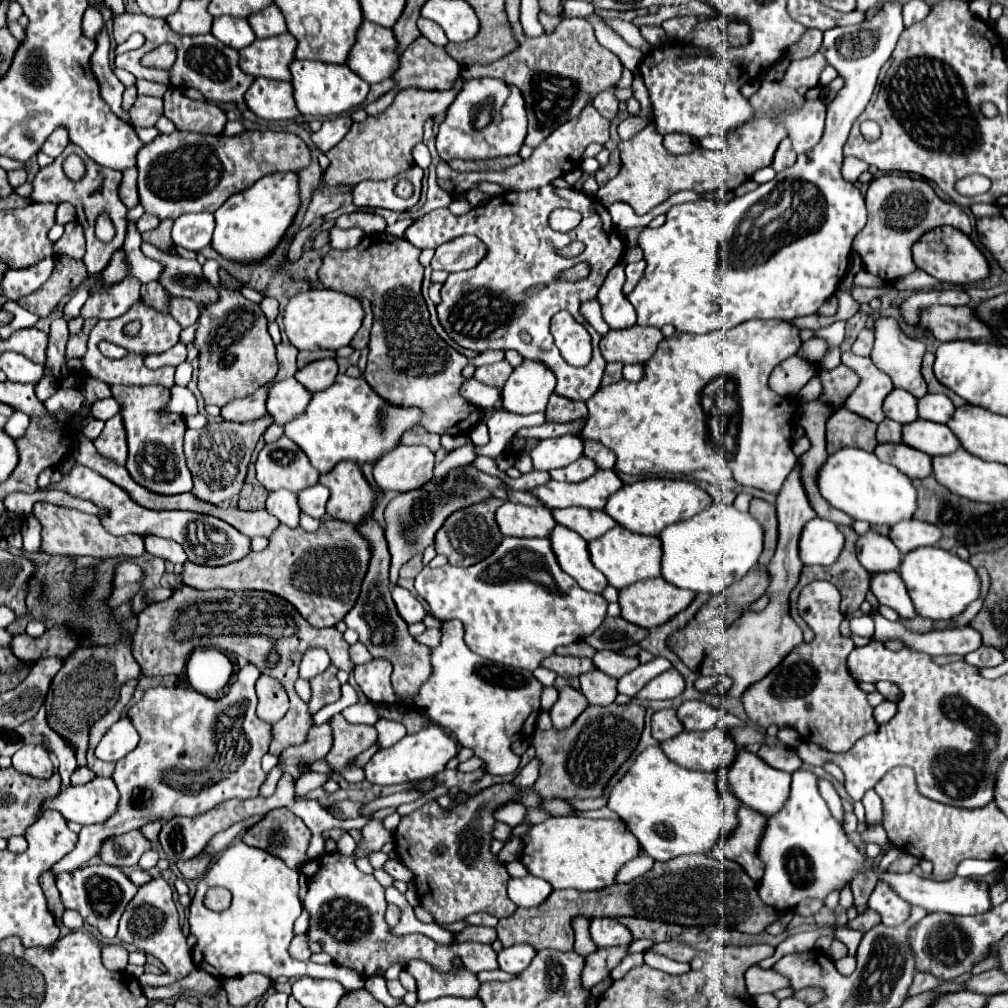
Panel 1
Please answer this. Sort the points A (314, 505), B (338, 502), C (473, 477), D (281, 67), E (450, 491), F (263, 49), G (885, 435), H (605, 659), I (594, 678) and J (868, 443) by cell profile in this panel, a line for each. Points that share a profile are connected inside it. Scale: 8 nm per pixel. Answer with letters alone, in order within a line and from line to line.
A
B
C E
D F
G
H
I
J

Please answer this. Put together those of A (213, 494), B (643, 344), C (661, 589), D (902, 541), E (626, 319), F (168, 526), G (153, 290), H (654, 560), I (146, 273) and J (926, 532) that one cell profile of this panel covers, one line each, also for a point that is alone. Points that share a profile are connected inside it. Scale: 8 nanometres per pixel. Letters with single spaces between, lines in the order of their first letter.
A
B
C
D J
E
F
G
H
I

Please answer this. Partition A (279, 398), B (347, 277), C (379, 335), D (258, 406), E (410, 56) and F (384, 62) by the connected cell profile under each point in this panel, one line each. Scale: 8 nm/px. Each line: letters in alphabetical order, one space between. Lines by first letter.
A
B C
D
E
F

